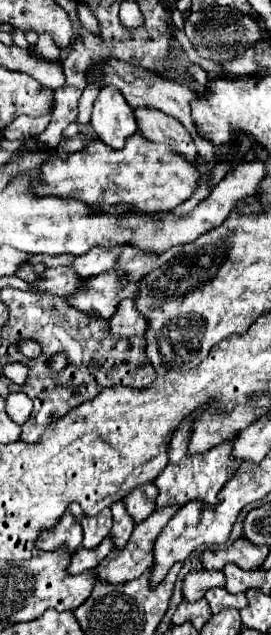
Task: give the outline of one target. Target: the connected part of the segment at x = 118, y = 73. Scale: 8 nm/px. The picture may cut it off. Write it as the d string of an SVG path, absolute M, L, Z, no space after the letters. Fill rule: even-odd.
M104 58L104 60L96 62L96 64L90 68L90 72L86 74L86 82L88 82L88 84L94 84L94 82L96 82L100 88L102 88L102 86L108 86L108 84L114 86L116 90L122 92L122 96L126 98L126 102L128 102L132 108L142 108L142 106L146 106L146 108L158 108L158 110L162 110L164 114L178 118L178 120L184 124L184 128L192 134L192 138L194 138L194 142L196 142L196 146L198 146L198 154L200 154L202 158L206 158L206 160L220 158L220 156L224 156L224 154L230 154L230 152L238 150L238 144L234 144L234 146L212 146L210 142L204 142L204 138L200 138L200 136L196 134L192 116L190 116L190 98L194 96L194 92L192 92L188 86L180 84L180 82L174 82L174 80L170 80L170 78L160 76L158 72L146 70L146 68L142 68L142 66L134 66L134 64L130 64L130 62L120 62L120 60L116 60L116 58Z

